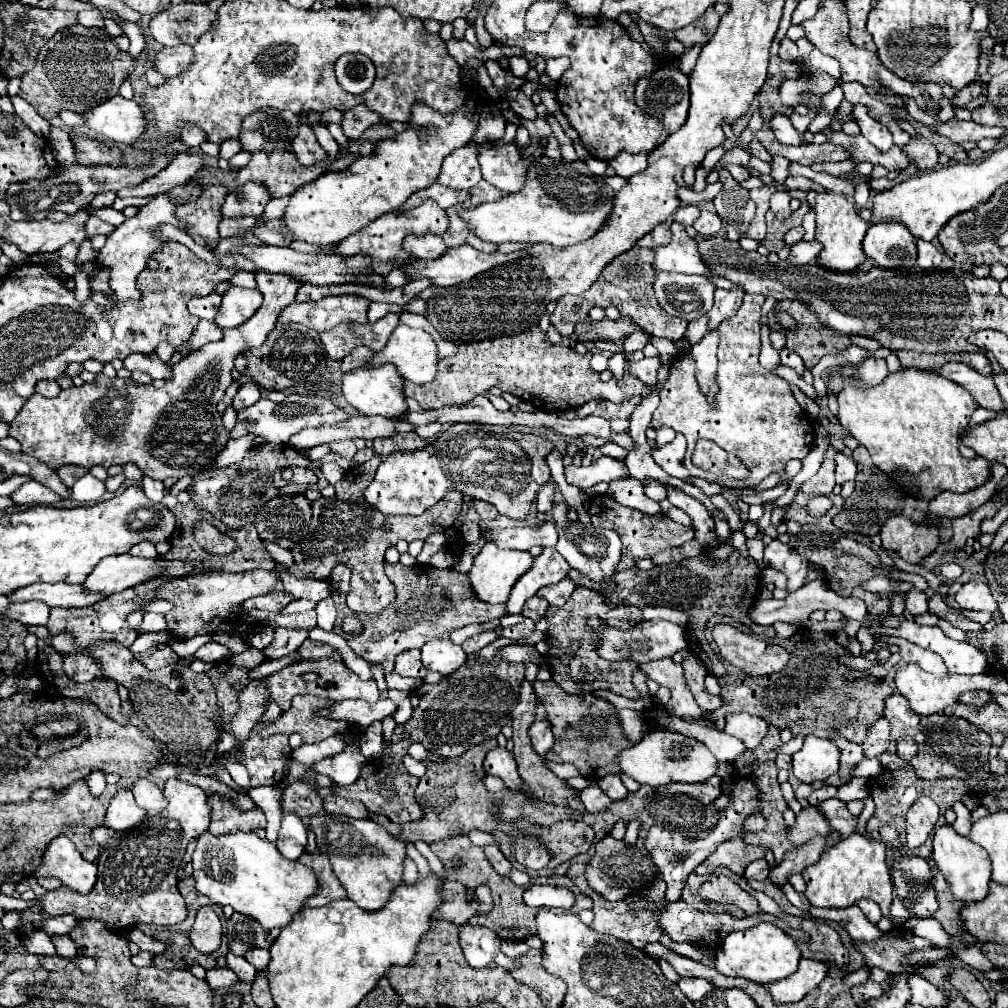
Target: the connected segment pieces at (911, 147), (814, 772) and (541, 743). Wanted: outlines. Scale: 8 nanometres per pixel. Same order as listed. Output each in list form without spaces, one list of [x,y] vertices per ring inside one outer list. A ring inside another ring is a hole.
[[[912,138],[902,150],[918,166],[918,170],[932,170],[938,166],[938,152],[926,138]]]
[[[808,736],[802,750],[792,756],[792,774],[804,782],[822,782],[838,772],[838,746],[830,740]]]
[[[544,720],[544,722],[534,722],[530,726],[530,740],[532,740],[532,748],[544,756],[550,746],[554,744],[554,736],[552,736],[552,730],[550,730],[550,724]]]

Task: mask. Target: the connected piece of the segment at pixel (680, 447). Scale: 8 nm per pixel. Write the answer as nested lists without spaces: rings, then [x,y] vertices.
[[[678,434],[670,444],[662,446],[660,450],[654,450],[654,460],[670,476],[676,476],[676,478],[686,480],[688,478],[688,470],[682,464],[684,452],[686,452],[686,438]]]

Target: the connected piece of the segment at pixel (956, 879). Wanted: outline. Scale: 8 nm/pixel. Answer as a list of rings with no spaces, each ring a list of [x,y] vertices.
[[[944,824],[936,828],[934,832],[934,852],[932,858],[938,866],[938,870],[944,874],[946,882],[950,884],[952,896],[962,902],[978,902],[988,896],[988,882],[990,882],[990,858],[986,850],[972,840],[960,836],[950,824]]]

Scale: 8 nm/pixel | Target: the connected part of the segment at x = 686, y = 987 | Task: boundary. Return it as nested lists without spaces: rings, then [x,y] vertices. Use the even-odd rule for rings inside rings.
[[[680,978],[678,988],[686,994],[688,1000],[700,1000],[706,992],[713,990],[714,986],[704,978]]]

